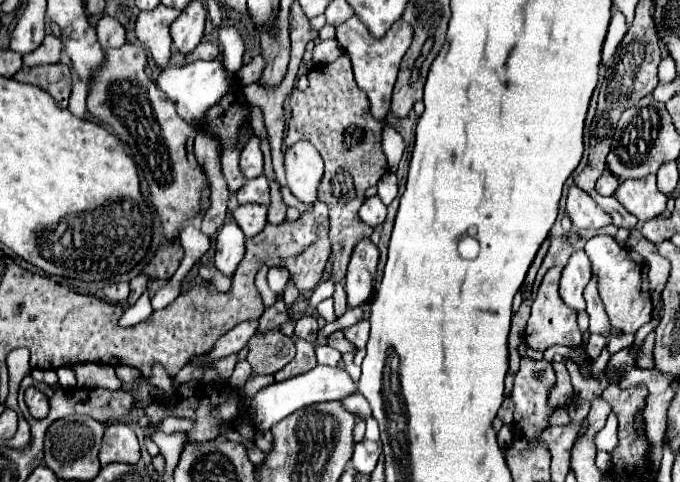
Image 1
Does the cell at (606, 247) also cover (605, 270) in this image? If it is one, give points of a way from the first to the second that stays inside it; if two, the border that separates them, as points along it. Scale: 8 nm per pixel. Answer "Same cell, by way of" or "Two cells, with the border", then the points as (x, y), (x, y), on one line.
Same cell, by way of (604, 259)

